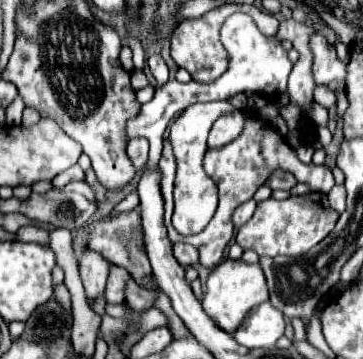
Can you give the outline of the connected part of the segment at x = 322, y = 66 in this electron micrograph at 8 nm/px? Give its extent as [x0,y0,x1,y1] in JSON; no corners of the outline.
[311,33,347,83]

